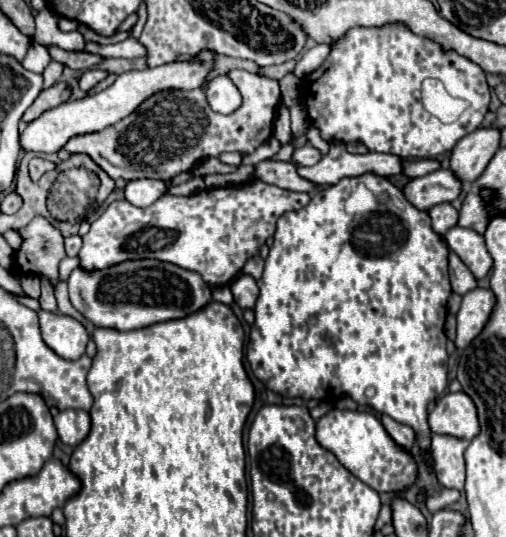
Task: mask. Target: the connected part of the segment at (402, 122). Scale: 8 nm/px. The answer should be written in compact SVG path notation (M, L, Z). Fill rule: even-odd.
M388 24L384 28L352 28L336 46L332 46L324 64L302 80L302 102L324 140L362 142L370 152L386 152L400 156L402 160L416 160L436 158L438 154L450 152L460 138L474 132L488 112L490 90L484 70L478 64L472 64L472 60L456 52L444 52L436 42L408 32L404 24ZM424 76L436 76L438 80L444 80L444 84L452 84L456 96L468 100L468 108L462 112L460 120L442 124L440 120L432 120L432 114L420 108L420 80L424 80Z

